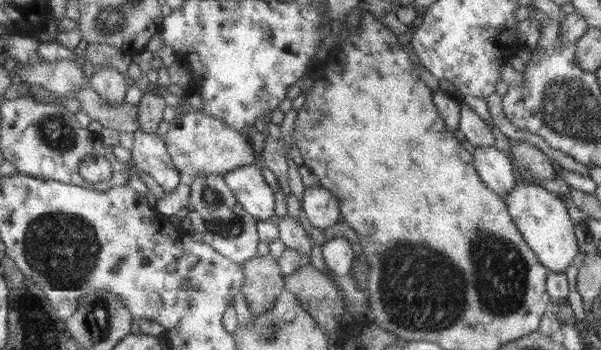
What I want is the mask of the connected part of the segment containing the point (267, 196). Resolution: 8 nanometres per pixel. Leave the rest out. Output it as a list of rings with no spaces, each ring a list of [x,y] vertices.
[[[246,165],[224,174],[226,183],[237,195],[244,209],[251,213],[258,222],[269,221],[276,215],[274,211],[274,191],[266,183],[260,166]]]

